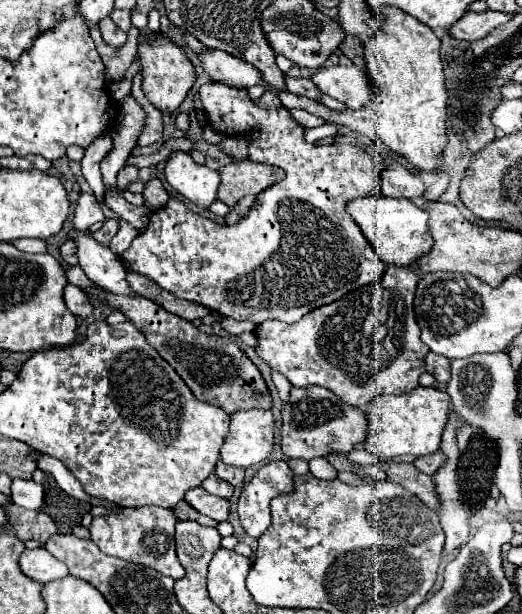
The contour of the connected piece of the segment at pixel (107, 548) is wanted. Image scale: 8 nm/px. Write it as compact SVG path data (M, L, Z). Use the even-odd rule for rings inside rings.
M160 507L114 509L108 515L100 515L92 519L90 535L92 541L100 547L100 551L112 557L120 557L144 567L152 567L162 575L180 579L184 577L184 567L180 565L174 551L174 525L176 525L176 517L172 509L160 509Z

